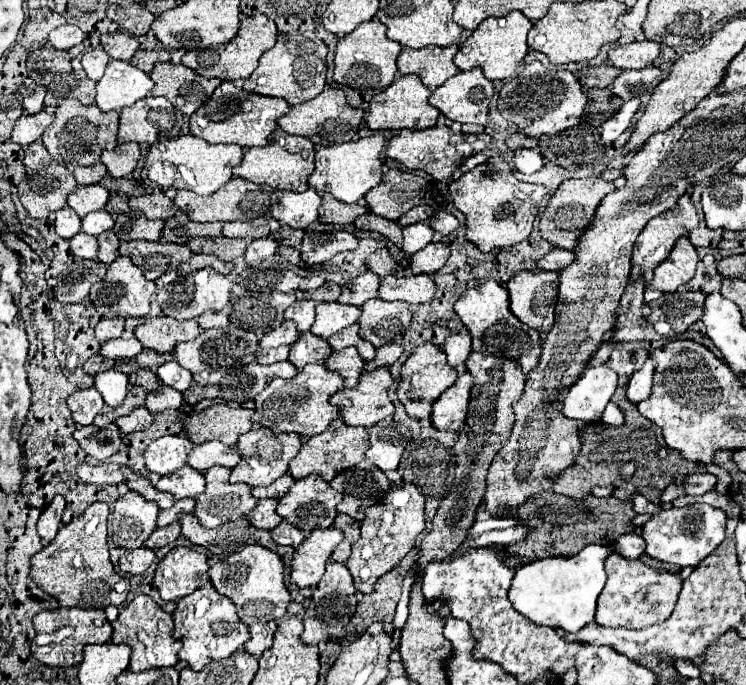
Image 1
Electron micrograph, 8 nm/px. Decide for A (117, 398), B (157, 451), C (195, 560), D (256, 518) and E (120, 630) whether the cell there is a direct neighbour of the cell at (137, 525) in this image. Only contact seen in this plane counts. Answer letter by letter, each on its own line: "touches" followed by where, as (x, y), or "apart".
A: apart
B: apart
C: apart
D: apart
E: apart

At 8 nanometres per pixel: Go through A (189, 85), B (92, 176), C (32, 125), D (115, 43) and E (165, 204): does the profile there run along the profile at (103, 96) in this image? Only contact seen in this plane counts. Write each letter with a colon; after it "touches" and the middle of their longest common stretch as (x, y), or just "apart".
A: touches (152, 82)
B: apart
C: apart
D: touches (119, 59)
E: apart

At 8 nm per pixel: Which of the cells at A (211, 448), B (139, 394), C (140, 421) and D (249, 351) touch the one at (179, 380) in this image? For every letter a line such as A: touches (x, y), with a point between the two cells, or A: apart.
A: apart
B: apart
C: apart
D: touches (185, 369)

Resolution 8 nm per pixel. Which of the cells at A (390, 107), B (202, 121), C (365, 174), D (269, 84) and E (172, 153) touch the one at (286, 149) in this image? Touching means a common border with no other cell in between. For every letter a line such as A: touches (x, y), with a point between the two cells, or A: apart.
A: apart
B: touches (265, 144)
C: touches (313, 167)
D: apart
E: touches (238, 163)

